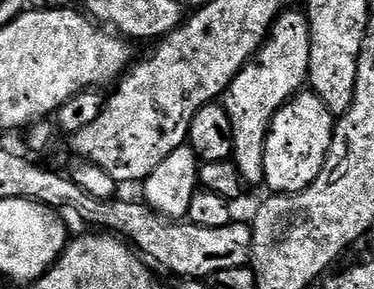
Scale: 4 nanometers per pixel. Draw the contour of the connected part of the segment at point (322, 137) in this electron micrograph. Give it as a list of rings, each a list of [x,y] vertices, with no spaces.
[[[301,91],[287,101],[274,115],[272,130],[266,139],[266,163],[264,164],[264,185],[273,194],[291,195],[301,193],[322,171],[328,158],[334,118],[326,103],[311,91]]]

